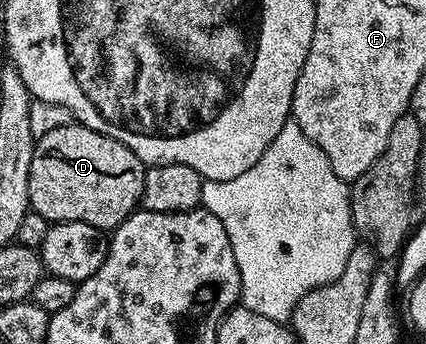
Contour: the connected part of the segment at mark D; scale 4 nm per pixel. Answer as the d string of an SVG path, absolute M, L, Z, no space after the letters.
M73 122L66 125L62 129L53 129L51 133L46 133L46 137L37 139L36 148L34 149L34 157L30 161L30 197L28 205L31 210L42 213L42 217L46 217L49 224L68 223L68 222L85 222L86 225L97 227L103 233L111 232L122 221L126 221L133 211L137 210L140 202L140 194L142 193L142 185L144 184L144 172L146 165L138 156L126 145L122 145L122 141L114 141L114 137L106 137L102 133L98 133L89 127L83 127L81 123Z

